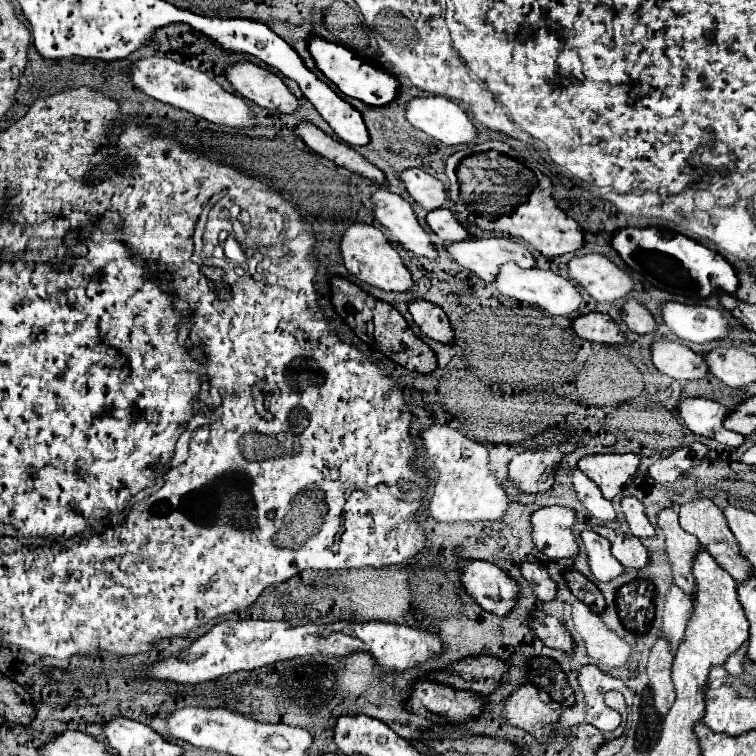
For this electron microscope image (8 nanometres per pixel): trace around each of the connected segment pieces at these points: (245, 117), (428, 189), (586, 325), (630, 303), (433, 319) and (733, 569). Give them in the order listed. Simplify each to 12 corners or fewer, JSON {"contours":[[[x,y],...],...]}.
{"contours":[[[167,56],[129,68],[147,96],[233,128],[249,106],[207,74]],[[419,168],[399,172],[425,210],[443,206],[445,188]],[[599,312],[571,318],[579,338],[623,344],[619,326]],[[629,298],[621,308],[621,320],[631,332],[655,330],[655,320],[645,306]],[[417,298],[409,312],[425,336],[451,342],[451,324],[441,306]],[[709,498],[679,508],[681,528],[737,582],[751,572]]]}

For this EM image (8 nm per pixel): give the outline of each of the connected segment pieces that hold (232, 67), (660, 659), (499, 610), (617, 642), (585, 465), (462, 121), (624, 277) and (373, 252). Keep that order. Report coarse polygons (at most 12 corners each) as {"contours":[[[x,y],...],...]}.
{"contours":[[[249,60],[225,66],[235,92],[263,108],[293,112],[285,82]],[[653,644],[647,662],[653,700],[667,714],[675,700],[671,644]],[[481,560],[459,564],[461,584],[487,612],[507,616],[519,586]],[[579,600],[571,620],[601,668],[627,660],[629,646]],[[589,454],[577,468],[607,500],[631,482],[637,454]],[[443,96],[411,98],[405,118],[447,146],[469,144],[475,126]],[[601,254],[575,256],[569,276],[599,302],[625,298],[633,278]],[[373,224],[341,236],[345,268],[381,290],[413,286],[397,250]]]}

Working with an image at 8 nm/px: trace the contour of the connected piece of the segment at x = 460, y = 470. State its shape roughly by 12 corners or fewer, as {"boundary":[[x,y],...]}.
{"boundary":[[433,424],[419,432],[437,472],[425,516],[499,520],[505,490],[487,448]]}

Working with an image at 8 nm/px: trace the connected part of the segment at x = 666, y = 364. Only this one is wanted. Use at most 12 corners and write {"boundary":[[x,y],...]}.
{"boundary":[[653,340],[655,368],[675,380],[707,374],[703,356],[685,344]]}

